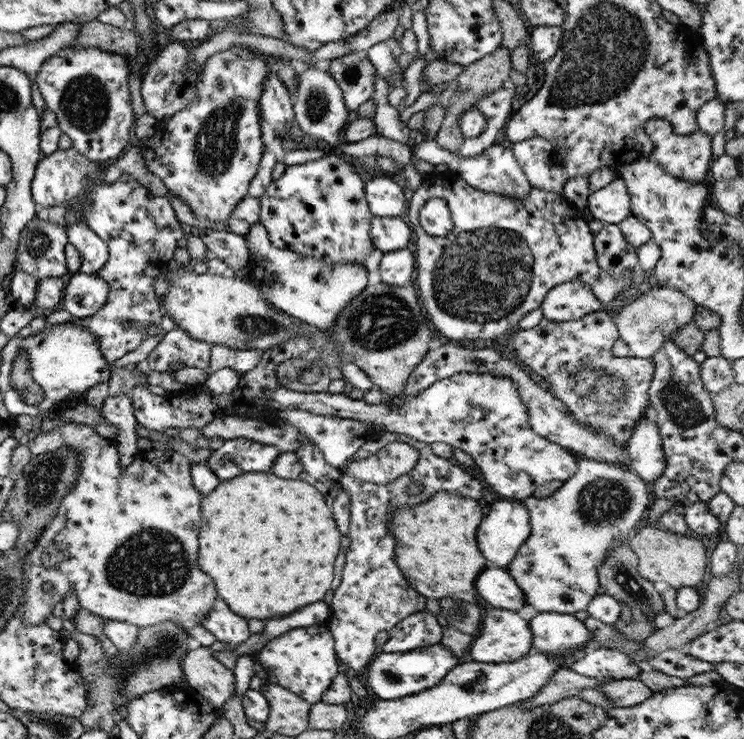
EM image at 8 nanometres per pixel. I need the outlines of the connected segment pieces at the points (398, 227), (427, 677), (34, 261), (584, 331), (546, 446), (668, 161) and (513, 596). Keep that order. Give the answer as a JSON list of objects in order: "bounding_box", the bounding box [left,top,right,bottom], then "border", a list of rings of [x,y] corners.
[{"bounding_box":[369,217,412,253],"border":[[[372,217],[369,236],[374,249],[383,253],[406,249],[412,235],[400,217]]]},{"bounding_box":[367,644,461,700],"border":[[[442,644],[434,647],[412,650],[411,652],[381,653],[367,665],[367,684],[382,700],[396,700],[416,695],[437,686],[461,660],[456,658]]]},{"bounding_box":[16,218,71,281],"border":[[[32,218],[26,225],[17,245],[16,268],[30,272],[38,281],[44,280],[44,278],[66,280],[71,274],[68,272],[65,259],[66,244],[69,244],[65,225],[50,224],[46,220],[38,220],[38,218]]]},{"bounding_box":[510,308,656,444],"border":[[[602,308],[579,320],[558,323],[543,318],[534,328],[516,329],[510,346],[516,352],[515,360],[546,380],[548,390],[566,404],[576,420],[604,432],[616,444],[627,444],[638,420],[651,415],[648,390],[656,363],[650,357],[614,356],[612,346],[618,339],[616,323]]]},{"bounding_box":[264,372,577,501],"border":[[[464,372],[438,380],[416,396],[408,396],[408,398],[404,396],[402,400],[396,400],[396,402],[392,399],[392,404],[386,404],[386,401],[380,404],[366,404],[364,400],[352,399],[344,393],[332,394],[328,391],[305,393],[279,386],[264,395],[264,404],[268,404],[276,413],[298,408],[298,410],[306,410],[306,412],[322,414],[322,416],[338,416],[338,418],[373,423],[375,426],[382,424],[385,426],[385,431],[408,435],[428,446],[441,442],[453,446],[454,449],[459,448],[474,459],[481,479],[492,486],[500,498],[504,499],[522,501],[532,495],[539,486],[551,480],[564,481],[574,475],[577,469],[577,455],[554,442],[548,442],[546,438],[538,436],[530,428],[528,410],[518,394],[516,384],[508,376],[498,376],[498,374],[488,374],[488,372],[485,374]]]},{"bounding_box":[646,118,712,184],"border":[[[651,118],[646,121],[646,134],[654,143],[654,152],[649,158],[658,161],[668,174],[694,184],[707,183],[712,162],[712,137],[698,130],[689,135],[679,135],[672,125],[663,118]]]},{"bounding_box":[476,564,526,612],"border":[[[488,564],[476,578],[476,592],[486,608],[501,608],[520,612],[526,606],[524,591],[506,568]]]}]

